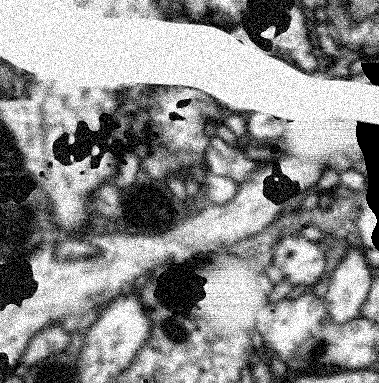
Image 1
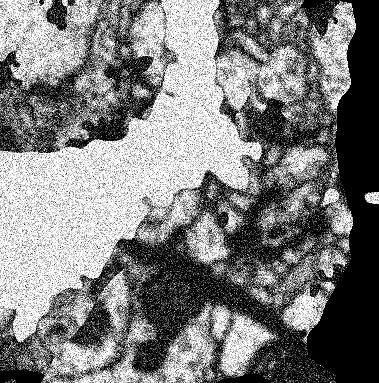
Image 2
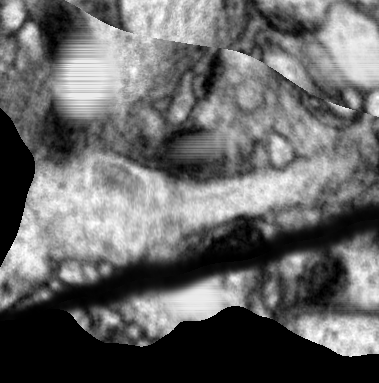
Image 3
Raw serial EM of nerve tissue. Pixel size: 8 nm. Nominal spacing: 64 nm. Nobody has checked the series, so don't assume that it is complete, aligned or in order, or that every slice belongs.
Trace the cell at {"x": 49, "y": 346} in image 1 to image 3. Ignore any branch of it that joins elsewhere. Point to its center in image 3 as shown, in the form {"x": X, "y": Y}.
{"x": 84, "y": 276}

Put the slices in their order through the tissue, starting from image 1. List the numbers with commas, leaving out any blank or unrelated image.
1, 3, 2

